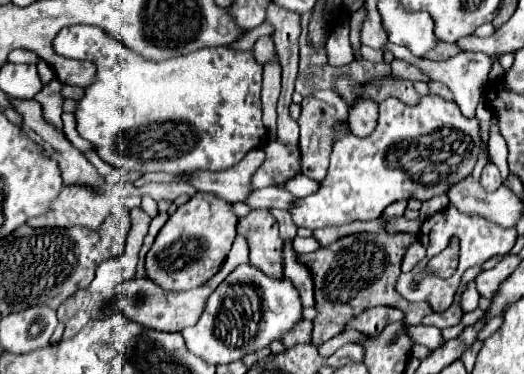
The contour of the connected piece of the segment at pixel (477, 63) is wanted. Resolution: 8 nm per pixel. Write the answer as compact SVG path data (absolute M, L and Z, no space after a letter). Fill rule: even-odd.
M387 43L383 46L382 50L384 52L389 50L393 52L395 58L415 64L415 66L417 66L423 74L427 74L431 80L443 82L443 84L453 92L455 102L459 104L463 116L467 116L467 118L471 118L471 114L475 114L475 106L477 106L479 96L481 96L481 92L483 92L483 88L485 88L485 84L487 84L487 76L489 76L489 72L491 72L491 66L493 66L495 60L501 58L501 56L487 56L487 54L479 54L479 52L461 52L461 54L457 54L457 56L453 56L453 58L445 60L445 62L433 62L433 60L427 60L427 58L417 58L417 56L413 56L407 48L392 43Z

